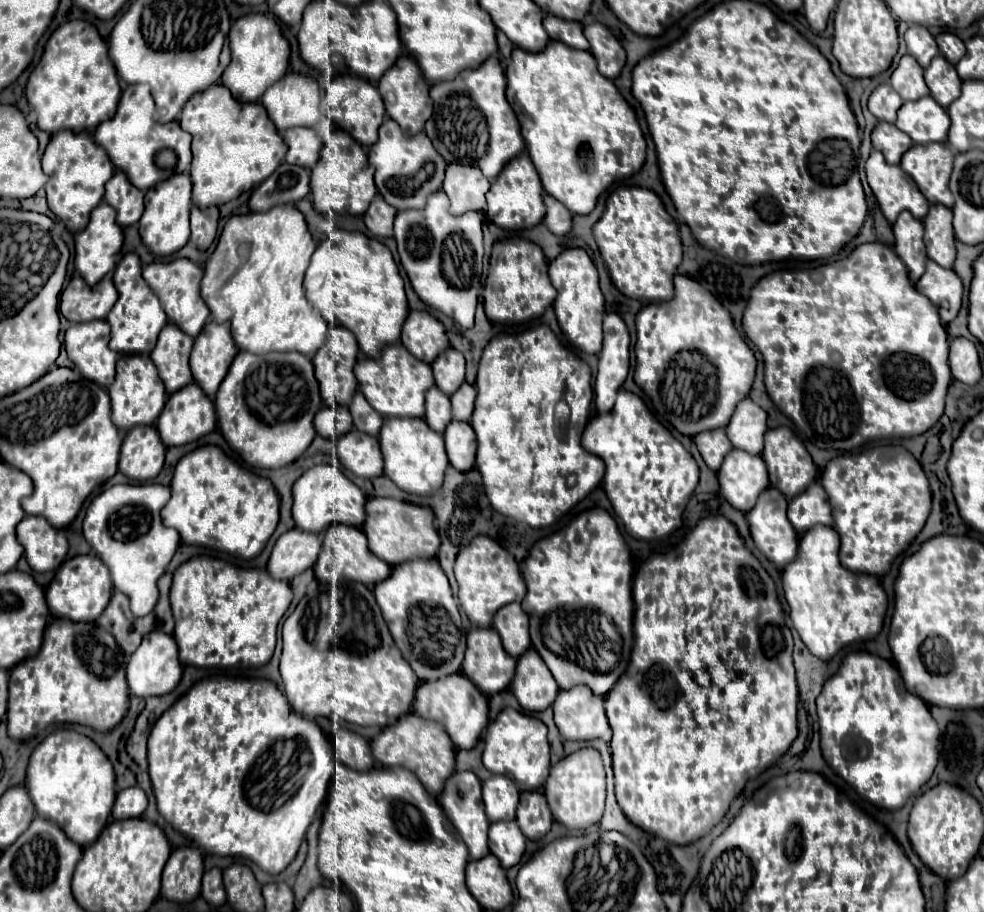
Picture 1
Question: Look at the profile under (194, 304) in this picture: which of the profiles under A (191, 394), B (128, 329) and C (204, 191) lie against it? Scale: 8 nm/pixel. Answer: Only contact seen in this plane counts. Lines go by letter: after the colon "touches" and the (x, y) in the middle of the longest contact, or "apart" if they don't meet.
A: apart
B: touches (154, 293)
C: apart

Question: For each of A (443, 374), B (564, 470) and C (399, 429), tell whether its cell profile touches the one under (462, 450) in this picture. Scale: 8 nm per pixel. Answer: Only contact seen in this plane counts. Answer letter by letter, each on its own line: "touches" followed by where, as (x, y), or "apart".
A: apart
B: touches (476, 443)
C: touches (445, 448)

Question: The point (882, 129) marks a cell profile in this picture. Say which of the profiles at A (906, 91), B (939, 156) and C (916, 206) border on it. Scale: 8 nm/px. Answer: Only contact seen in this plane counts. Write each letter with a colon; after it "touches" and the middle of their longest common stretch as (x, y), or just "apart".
A: apart
B: touches (904, 152)
C: touches (884, 158)

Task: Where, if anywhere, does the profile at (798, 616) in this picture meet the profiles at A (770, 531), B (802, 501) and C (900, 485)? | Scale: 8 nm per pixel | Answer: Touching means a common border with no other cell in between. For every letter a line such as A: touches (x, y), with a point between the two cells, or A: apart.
A: touches (795, 555)
B: touches (816, 526)
C: touches (842, 562)

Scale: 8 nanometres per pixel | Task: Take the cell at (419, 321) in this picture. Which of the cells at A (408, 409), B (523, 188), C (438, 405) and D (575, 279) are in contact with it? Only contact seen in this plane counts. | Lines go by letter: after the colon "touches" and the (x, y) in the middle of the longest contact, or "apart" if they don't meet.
A: touches (413, 354)
B: apart
C: apart
D: apart

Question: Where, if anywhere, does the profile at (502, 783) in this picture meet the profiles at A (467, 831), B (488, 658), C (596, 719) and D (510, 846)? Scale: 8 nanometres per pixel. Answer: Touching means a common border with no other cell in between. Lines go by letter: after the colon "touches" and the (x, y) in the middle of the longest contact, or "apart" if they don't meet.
A: touches (483, 803)
B: apart
C: apart
D: touches (502, 820)

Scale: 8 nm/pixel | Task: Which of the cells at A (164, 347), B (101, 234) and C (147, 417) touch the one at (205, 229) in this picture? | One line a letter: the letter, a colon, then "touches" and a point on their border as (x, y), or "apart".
A: apart
B: apart
C: apart

